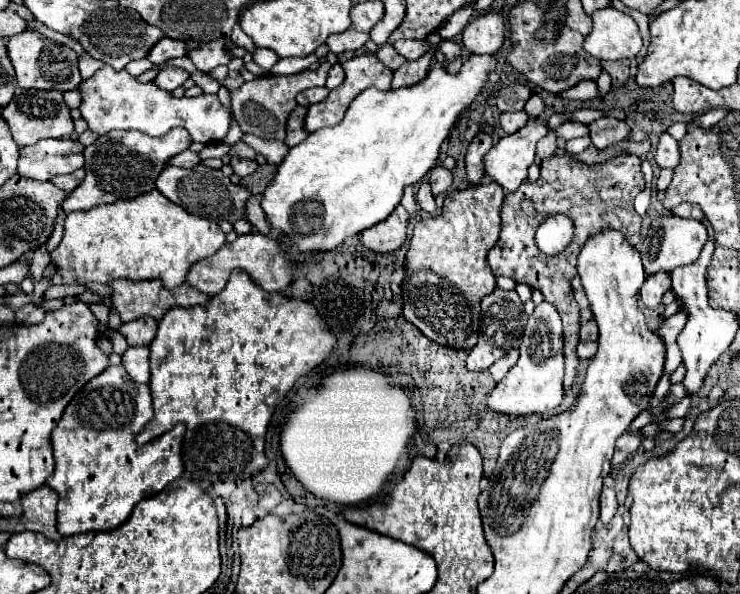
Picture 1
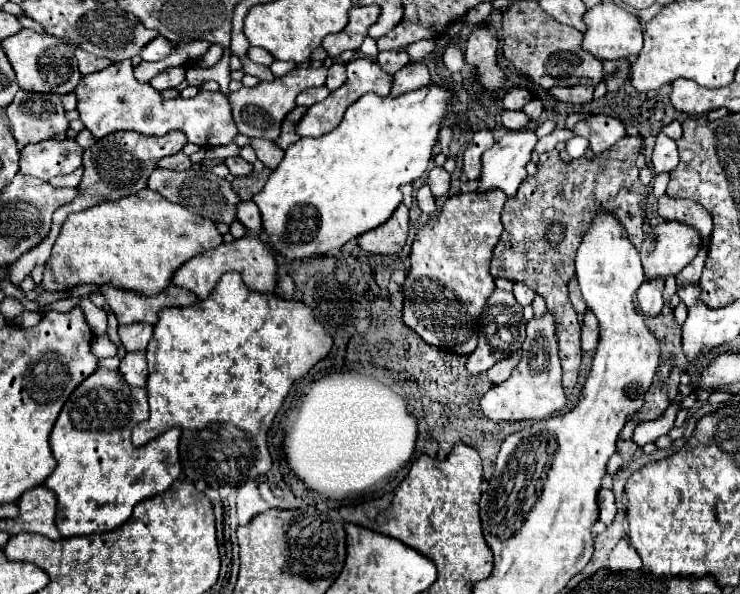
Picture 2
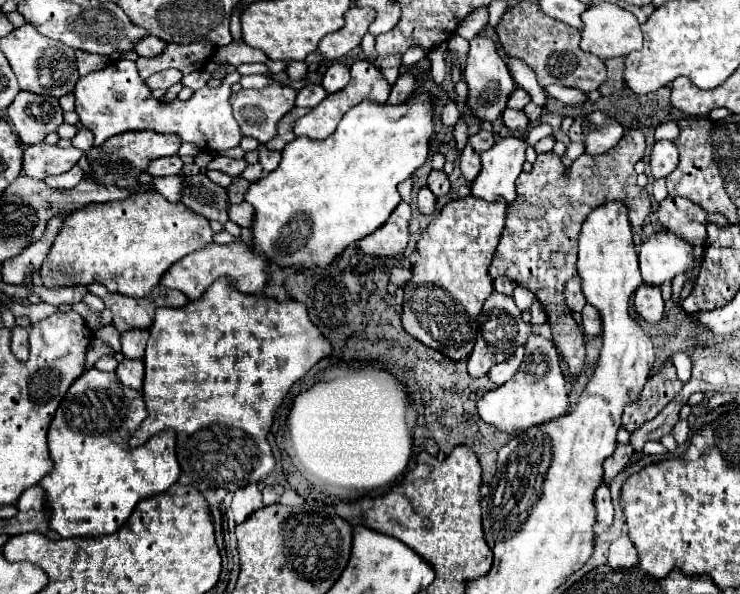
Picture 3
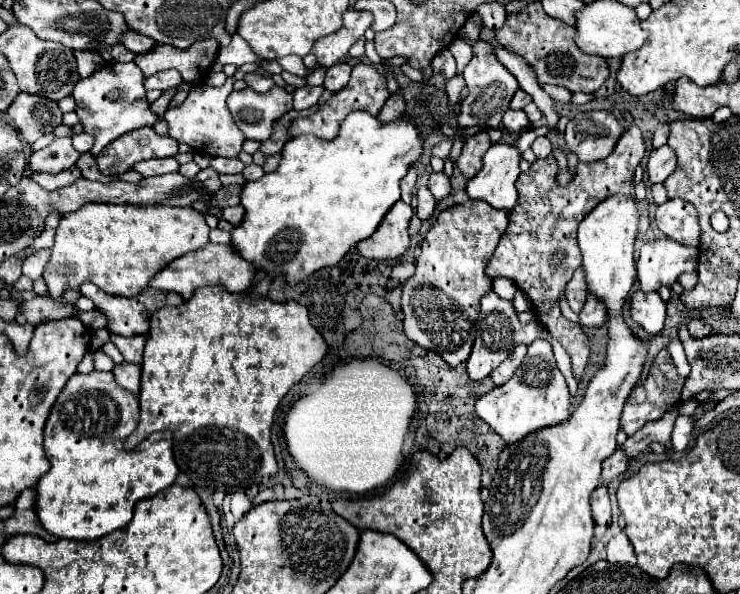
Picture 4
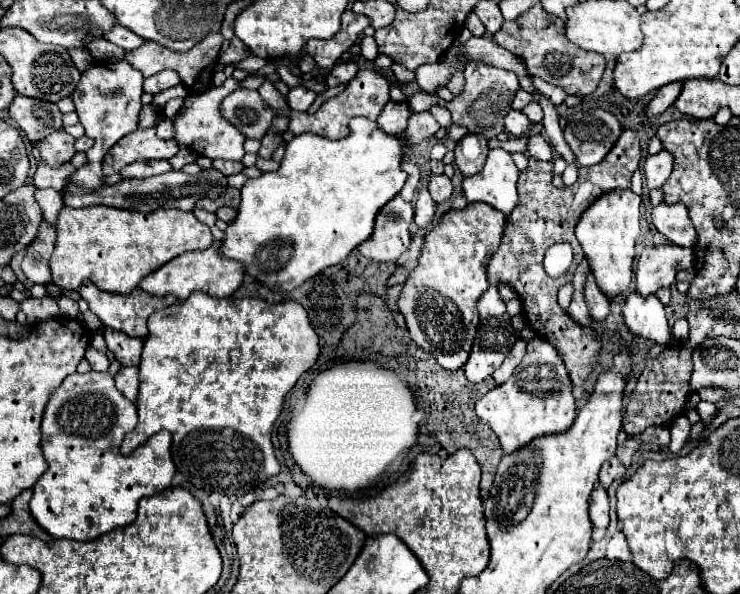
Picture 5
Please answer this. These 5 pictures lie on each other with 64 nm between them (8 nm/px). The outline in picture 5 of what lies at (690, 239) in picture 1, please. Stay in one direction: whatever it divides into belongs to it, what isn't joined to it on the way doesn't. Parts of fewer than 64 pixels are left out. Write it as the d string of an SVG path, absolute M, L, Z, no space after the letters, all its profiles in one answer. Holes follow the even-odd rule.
M676 244L648 246L642 250L636 266L636 292L642 296L668 288L676 280L678 270L694 268L696 256L692 248Z

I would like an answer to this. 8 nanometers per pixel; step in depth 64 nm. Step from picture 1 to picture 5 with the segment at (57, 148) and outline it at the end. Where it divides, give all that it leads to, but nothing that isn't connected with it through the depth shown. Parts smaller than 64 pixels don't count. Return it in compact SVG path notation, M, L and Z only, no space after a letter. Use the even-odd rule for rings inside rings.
M58 130L40 142L40 160L50 168L60 168L68 164L74 154L74 138L64 130Z

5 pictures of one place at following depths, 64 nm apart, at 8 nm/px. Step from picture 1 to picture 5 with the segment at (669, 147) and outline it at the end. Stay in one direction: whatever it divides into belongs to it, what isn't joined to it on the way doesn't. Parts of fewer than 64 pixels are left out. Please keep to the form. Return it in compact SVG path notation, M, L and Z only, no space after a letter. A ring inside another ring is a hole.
M660 150L654 156L648 156L644 162L644 174L646 174L646 184L648 188L662 188L662 184L668 180L672 172L674 156L668 150Z

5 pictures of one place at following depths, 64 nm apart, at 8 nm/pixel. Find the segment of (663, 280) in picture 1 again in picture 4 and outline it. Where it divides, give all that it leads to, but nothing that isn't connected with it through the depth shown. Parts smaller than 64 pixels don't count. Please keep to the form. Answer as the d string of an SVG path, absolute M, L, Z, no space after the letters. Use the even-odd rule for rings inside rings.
M636 290L630 298L630 316L638 322L650 336L656 336L666 318L666 304L658 292Z

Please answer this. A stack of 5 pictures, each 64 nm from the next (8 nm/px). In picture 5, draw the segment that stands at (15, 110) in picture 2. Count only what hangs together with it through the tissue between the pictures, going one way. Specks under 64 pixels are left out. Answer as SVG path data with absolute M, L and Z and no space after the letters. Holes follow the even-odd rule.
M18 94L8 108L8 116L18 122L20 130L30 142L46 138L50 130L62 128L62 112L56 104L40 98L28 98Z

